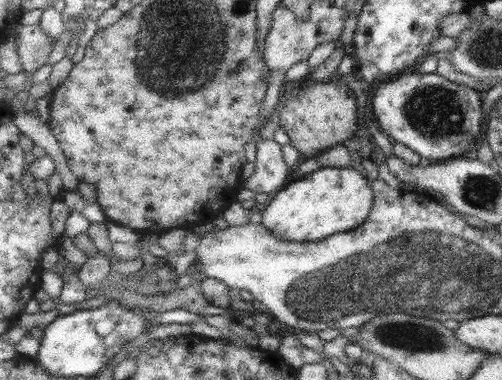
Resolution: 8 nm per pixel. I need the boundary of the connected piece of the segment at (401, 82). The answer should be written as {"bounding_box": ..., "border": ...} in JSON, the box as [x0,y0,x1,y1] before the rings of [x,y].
{"bounding_box":[372,71,484,161],"border":[[[407,71],[381,82],[372,99],[373,112],[381,135],[389,135],[391,142],[399,142],[430,161],[445,161],[473,154],[476,141],[484,131],[483,97],[475,89],[449,81],[434,73]]]}

